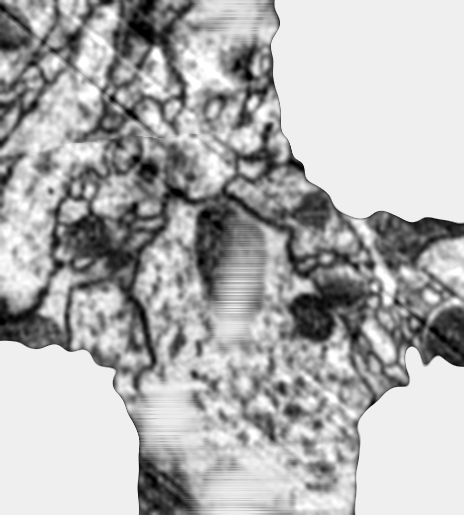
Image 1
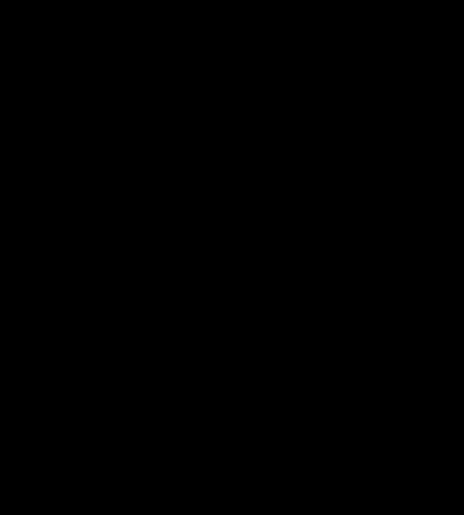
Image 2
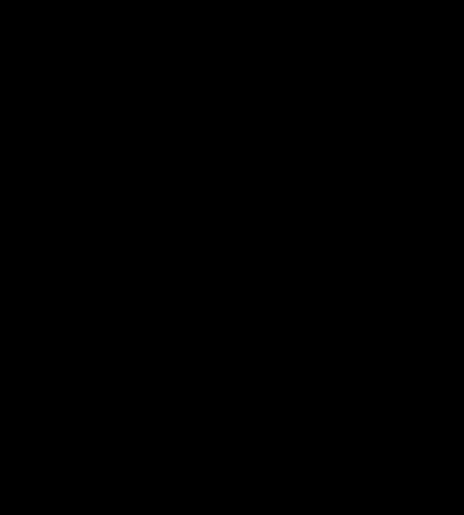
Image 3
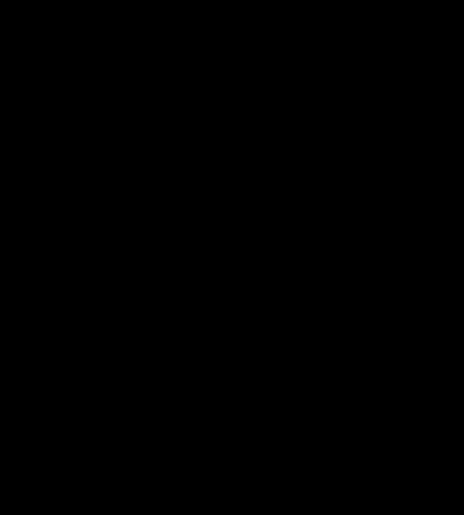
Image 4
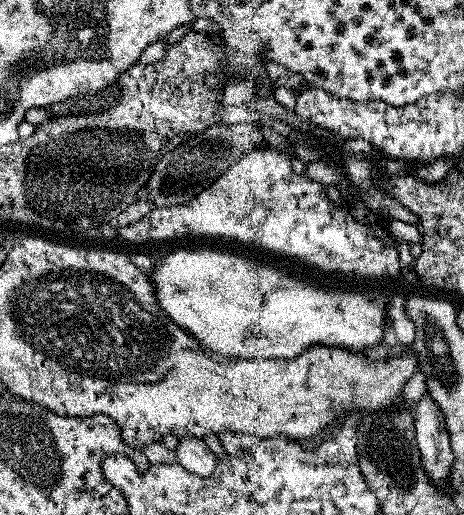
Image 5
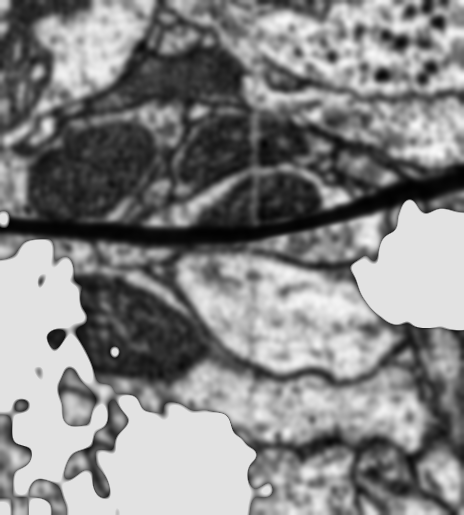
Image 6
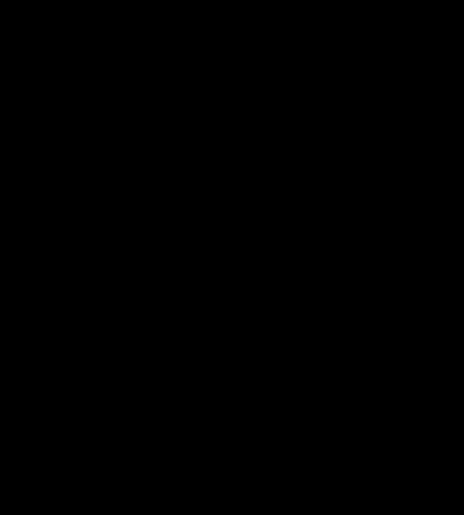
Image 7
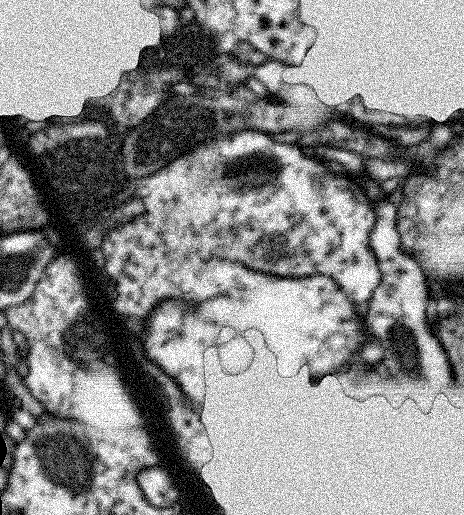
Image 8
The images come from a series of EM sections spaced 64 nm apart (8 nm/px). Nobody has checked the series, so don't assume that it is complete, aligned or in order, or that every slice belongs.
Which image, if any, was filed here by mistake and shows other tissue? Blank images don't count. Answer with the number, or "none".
1

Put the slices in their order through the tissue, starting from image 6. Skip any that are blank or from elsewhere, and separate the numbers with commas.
6, 8, 5

